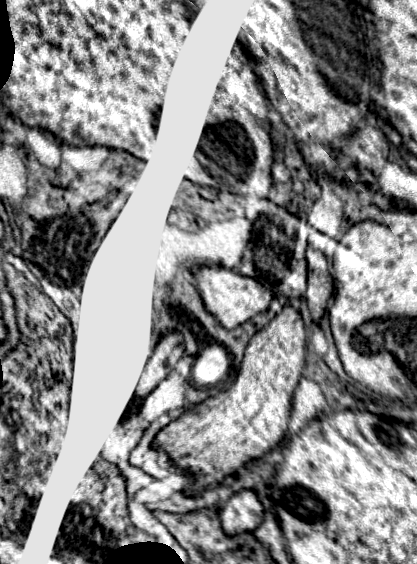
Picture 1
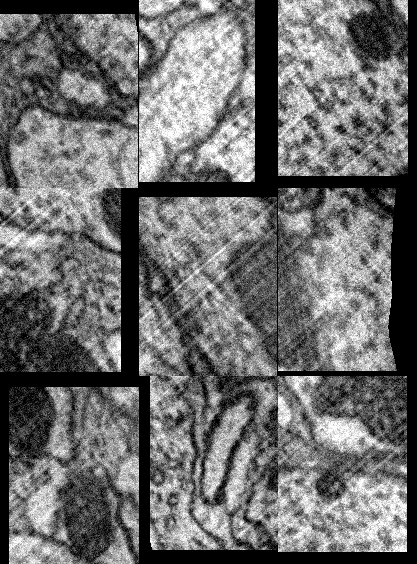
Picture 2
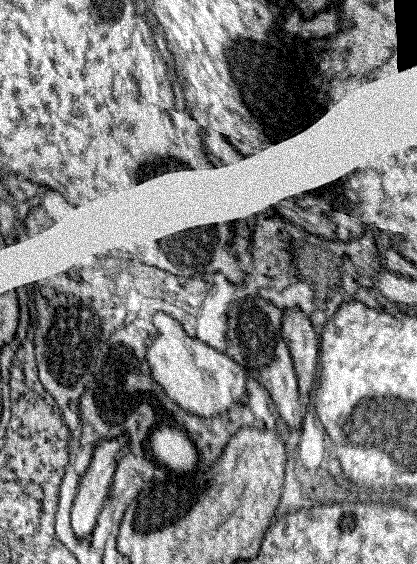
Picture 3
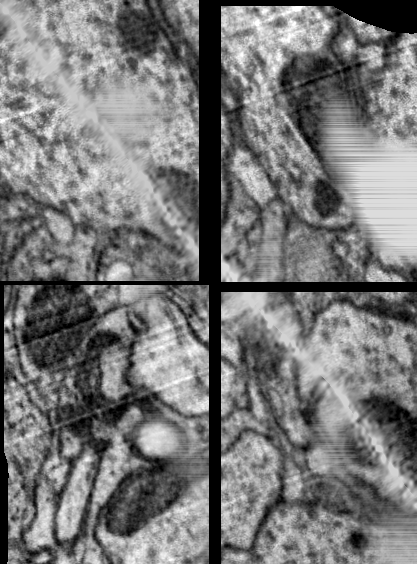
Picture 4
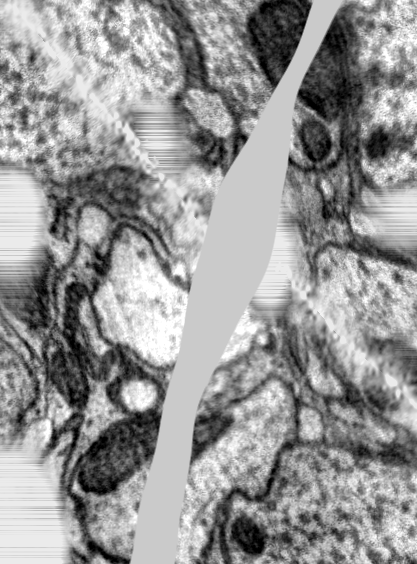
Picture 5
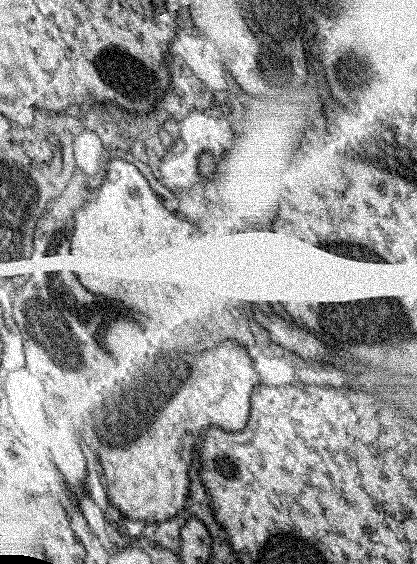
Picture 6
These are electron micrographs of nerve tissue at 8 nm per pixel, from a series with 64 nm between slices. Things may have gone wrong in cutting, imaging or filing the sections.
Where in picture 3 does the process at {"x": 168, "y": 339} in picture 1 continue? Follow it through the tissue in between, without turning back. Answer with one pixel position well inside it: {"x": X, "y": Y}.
{"x": 94, "y": 488}

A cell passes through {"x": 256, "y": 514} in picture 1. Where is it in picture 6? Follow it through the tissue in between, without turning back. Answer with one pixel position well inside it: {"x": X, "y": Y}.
{"x": 196, "y": 550}

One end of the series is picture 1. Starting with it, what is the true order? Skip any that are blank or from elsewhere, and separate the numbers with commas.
1, 2, 3, 4, 5, 6

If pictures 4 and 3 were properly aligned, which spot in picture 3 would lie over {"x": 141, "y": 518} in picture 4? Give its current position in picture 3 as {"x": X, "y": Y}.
{"x": 157, "y": 529}

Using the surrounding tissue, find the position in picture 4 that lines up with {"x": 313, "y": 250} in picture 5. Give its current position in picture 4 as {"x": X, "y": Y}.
{"x": 308, "y": 305}

